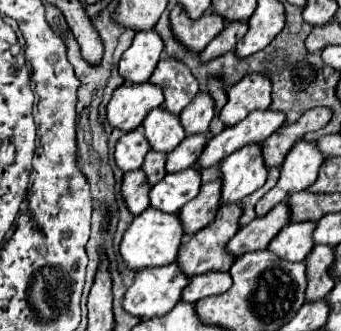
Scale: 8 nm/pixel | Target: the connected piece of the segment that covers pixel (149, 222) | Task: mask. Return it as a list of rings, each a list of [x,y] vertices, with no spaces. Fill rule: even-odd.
[[[149,207],[141,215],[137,215],[133,219],[133,223],[129,225],[129,229],[125,231],[121,247],[119,247],[121,257],[131,269],[169,265],[177,257],[181,237],[183,237],[183,225],[181,225],[179,215],[169,215],[169,213],[163,213],[163,211],[155,209],[155,207]]]

